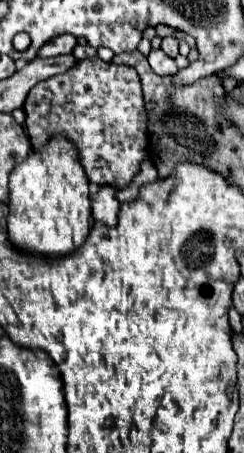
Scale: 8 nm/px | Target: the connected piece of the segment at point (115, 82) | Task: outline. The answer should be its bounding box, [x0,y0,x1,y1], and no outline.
[23,57,147,189]

